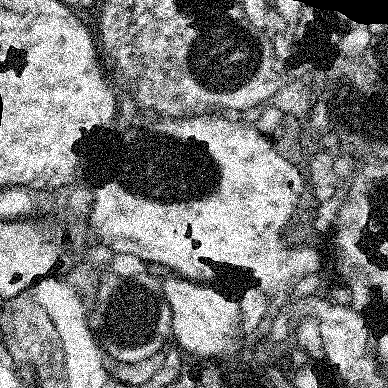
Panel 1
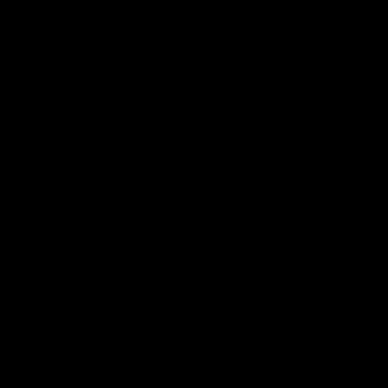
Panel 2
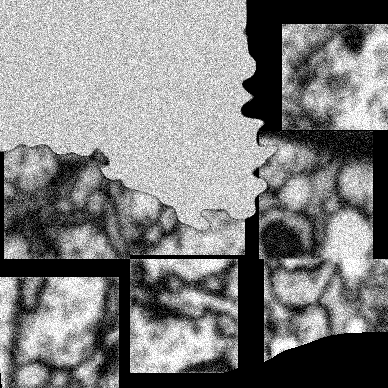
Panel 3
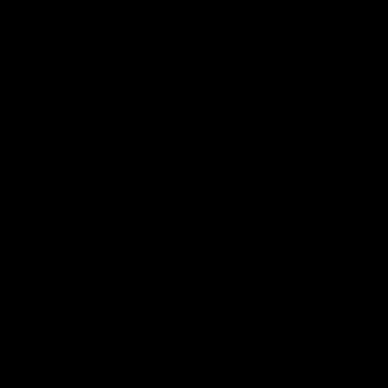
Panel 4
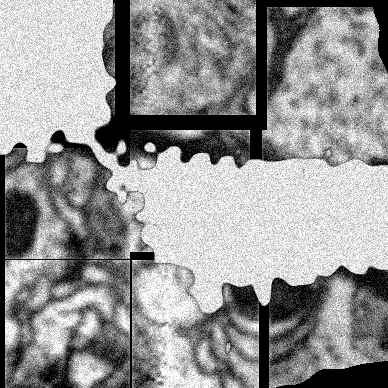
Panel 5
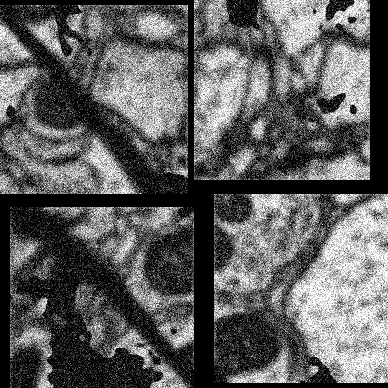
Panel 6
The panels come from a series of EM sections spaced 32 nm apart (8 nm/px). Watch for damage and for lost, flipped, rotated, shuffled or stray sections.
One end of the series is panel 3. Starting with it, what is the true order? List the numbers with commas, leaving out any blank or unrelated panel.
3, 6, 1, 5

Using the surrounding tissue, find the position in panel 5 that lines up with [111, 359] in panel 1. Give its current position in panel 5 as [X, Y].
[297, 327]

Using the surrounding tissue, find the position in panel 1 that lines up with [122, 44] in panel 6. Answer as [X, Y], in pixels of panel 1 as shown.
[41, 219]

